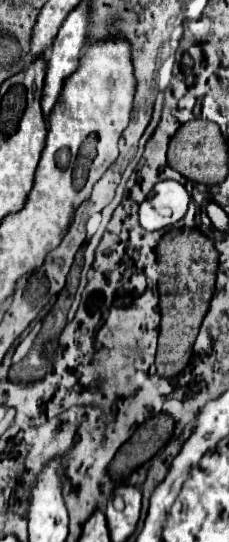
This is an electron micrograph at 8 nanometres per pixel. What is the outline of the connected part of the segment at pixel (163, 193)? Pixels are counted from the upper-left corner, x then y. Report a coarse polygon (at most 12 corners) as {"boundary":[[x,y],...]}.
{"boundary":[[176,180],[158,182],[140,204],[140,226],[168,230],[190,196]]}

